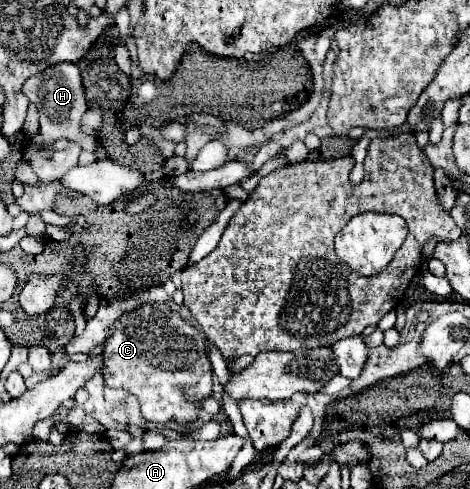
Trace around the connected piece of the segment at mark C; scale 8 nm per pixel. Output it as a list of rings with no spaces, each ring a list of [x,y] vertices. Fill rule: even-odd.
[[[164,302],[142,304],[122,314],[112,326],[104,342],[104,382],[110,388],[122,388],[140,402],[142,416],[148,422],[166,424],[176,420],[186,426],[196,422],[200,402],[212,396],[212,364],[206,354],[204,336],[186,322],[178,310],[170,310]]]

